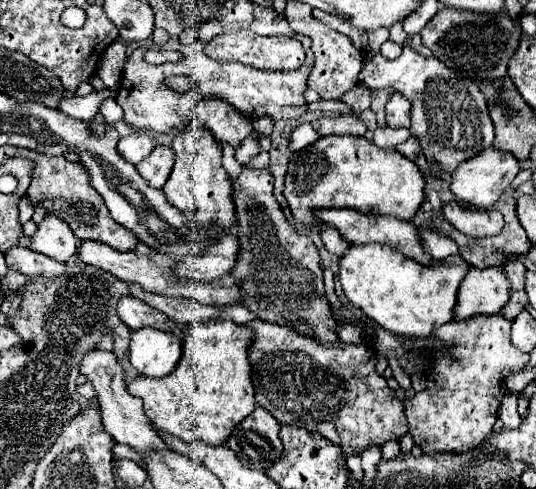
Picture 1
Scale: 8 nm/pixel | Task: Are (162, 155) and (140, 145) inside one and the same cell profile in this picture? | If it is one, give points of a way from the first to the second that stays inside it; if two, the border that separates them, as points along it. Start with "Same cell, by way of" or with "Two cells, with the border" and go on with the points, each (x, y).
Two cells, with the border (136, 167), (139, 162), (147, 158), (158, 146)

